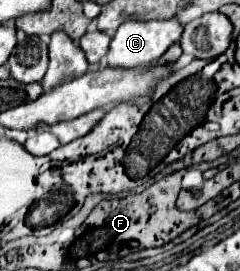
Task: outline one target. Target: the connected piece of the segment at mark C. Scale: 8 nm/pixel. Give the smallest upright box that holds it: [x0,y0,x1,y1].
[107,18,183,68]

